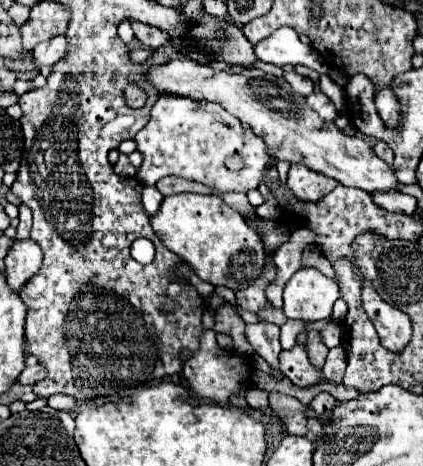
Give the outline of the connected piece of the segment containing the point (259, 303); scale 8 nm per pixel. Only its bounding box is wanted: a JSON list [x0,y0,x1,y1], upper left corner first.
[237,265,277,311]

